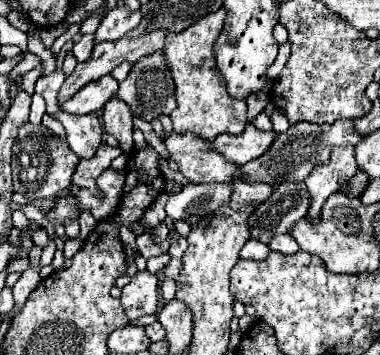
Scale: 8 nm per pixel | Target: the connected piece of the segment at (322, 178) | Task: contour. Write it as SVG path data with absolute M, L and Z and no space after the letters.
M353 146L335 148L331 152L329 164L321 164L319 168L313 168L309 178L305 180L309 190L309 210L305 214L305 220L309 224L317 224L321 216L321 206L325 204L327 196L339 192L339 186L349 180L357 172Z

